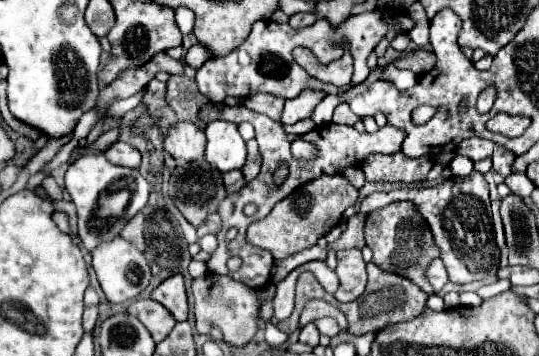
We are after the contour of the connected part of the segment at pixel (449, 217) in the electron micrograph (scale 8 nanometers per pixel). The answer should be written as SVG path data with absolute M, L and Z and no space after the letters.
M473 171L471 177L451 177L435 187L427 189L395 189L389 193L373 193L365 197L359 205L363 215L369 215L375 209L381 209L395 201L411 201L417 211L427 221L435 245L441 251L441 261L447 267L451 283L471 283L493 277L499 269L499 249L495 243L495 233L491 225L491 203L489 187L483 173Z

